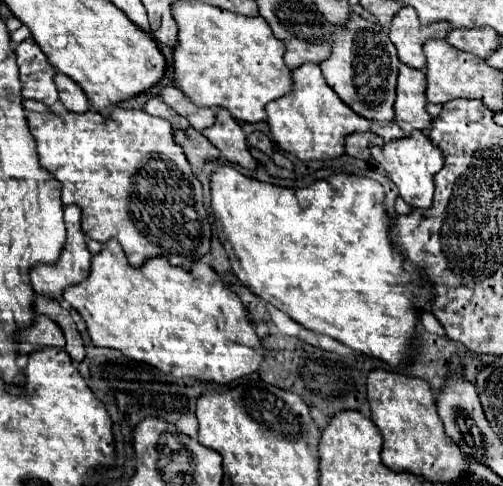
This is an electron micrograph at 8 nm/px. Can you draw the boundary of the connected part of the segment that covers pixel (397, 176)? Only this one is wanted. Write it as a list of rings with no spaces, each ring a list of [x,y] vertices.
[[[420,131],[412,133],[410,137],[386,141],[382,147],[372,149],[372,157],[386,169],[388,177],[396,183],[400,197],[410,203],[412,207],[430,207],[432,193],[434,193],[434,173],[442,169],[444,157],[442,151]]]

